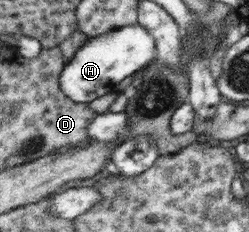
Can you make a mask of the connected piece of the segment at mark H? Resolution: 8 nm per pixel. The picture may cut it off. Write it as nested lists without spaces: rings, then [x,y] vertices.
[[[140,23],[108,31],[98,37],[90,36],[65,64],[60,77],[61,91],[75,103],[90,104],[98,97],[112,92],[112,87],[118,85],[124,77],[148,66],[156,58],[156,51],[157,40]]]

